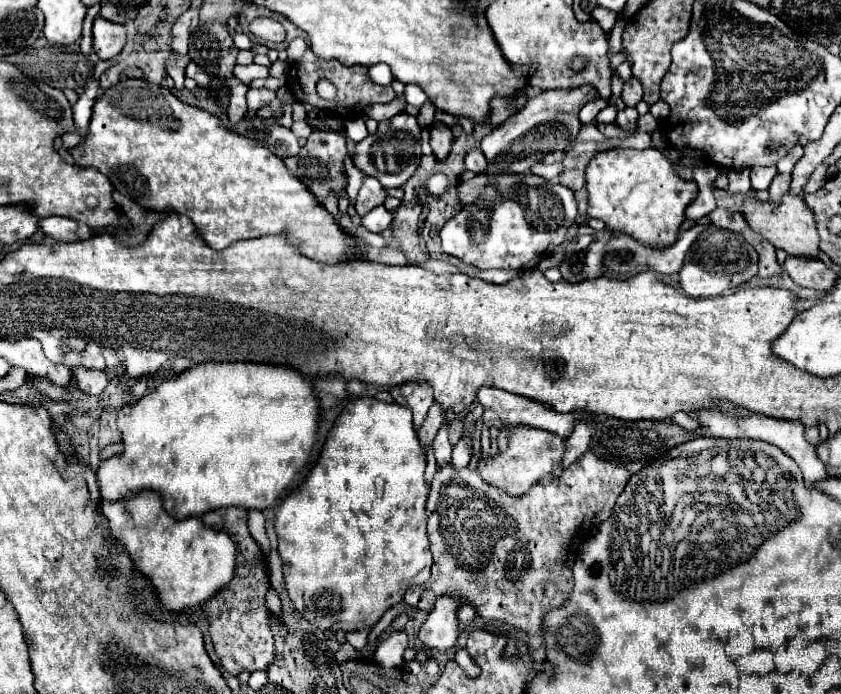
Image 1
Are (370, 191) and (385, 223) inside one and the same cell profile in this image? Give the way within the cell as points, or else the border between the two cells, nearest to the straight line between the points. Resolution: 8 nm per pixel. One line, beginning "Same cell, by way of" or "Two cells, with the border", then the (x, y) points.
Two cells, with the border (362, 218), (367, 213), (369, 213), (369, 211), (375, 209), (375, 207), (385, 204)

